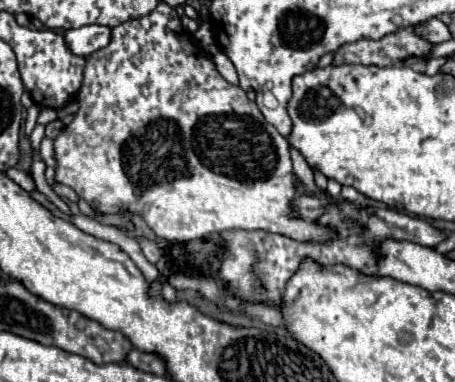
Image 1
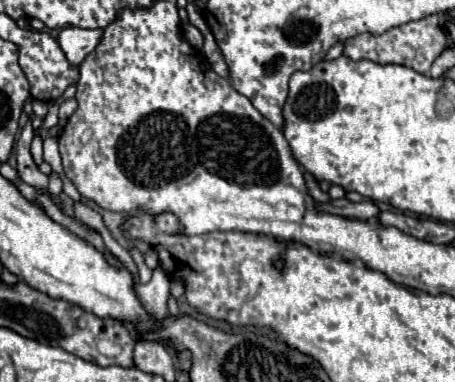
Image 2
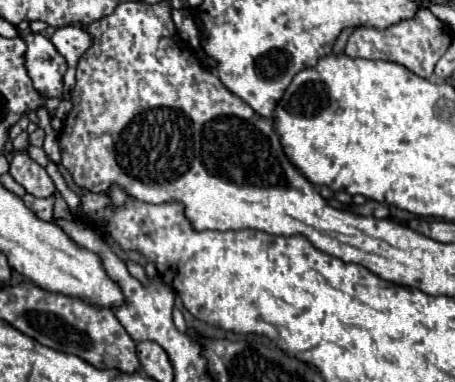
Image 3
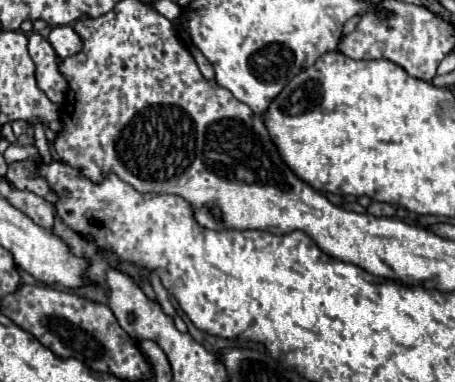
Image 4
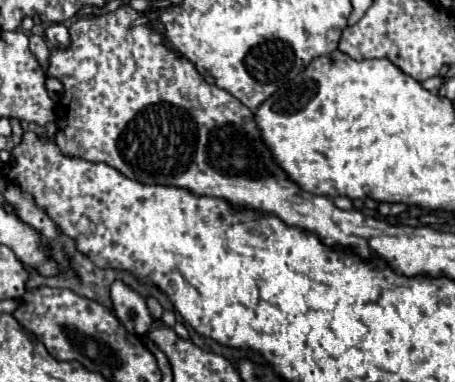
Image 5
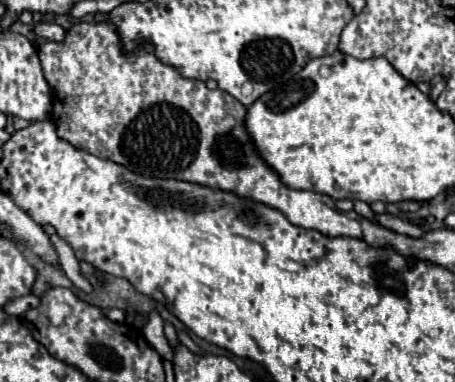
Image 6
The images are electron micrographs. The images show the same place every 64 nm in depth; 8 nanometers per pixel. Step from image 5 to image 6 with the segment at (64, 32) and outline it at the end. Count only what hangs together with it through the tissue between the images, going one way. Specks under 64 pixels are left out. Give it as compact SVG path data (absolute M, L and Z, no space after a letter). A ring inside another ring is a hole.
M42 22L42 24L38 24L38 26L36 26L36 34L38 34L40 38L52 40L52 42L62 42L64 36L66 36L64 28L58 26L58 24L54 24L54 22Z

